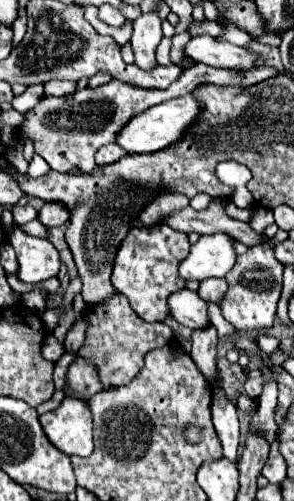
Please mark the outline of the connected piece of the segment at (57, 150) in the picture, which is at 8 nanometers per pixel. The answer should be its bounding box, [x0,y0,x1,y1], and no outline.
[16,64,278,174]

